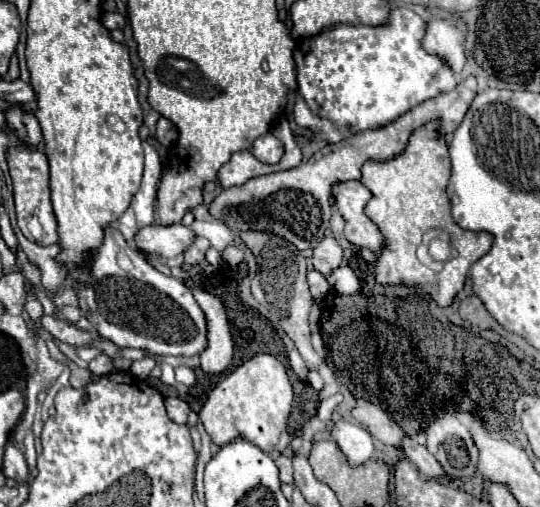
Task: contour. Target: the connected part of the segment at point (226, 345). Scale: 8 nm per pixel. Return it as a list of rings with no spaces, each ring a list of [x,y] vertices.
[[[193,290],[207,318],[207,348],[201,352],[201,368],[207,374],[223,372],[233,358],[233,340],[221,302],[203,290]]]

